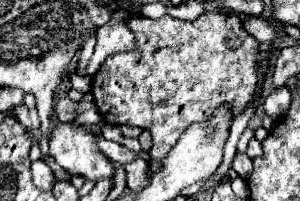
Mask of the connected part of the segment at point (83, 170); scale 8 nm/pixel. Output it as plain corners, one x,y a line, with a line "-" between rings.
56,124
50,136
50,156
68,172
84,180
100,180
114,176
114,164
94,144
92,132
80,126

